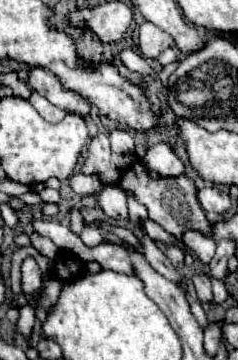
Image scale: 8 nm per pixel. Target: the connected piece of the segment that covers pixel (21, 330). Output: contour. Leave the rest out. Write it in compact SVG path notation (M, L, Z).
M24 305L20 309L20 319L16 323L16 333L22 335L24 339L30 339L34 325L36 325L36 313L34 313L34 309L30 305Z

